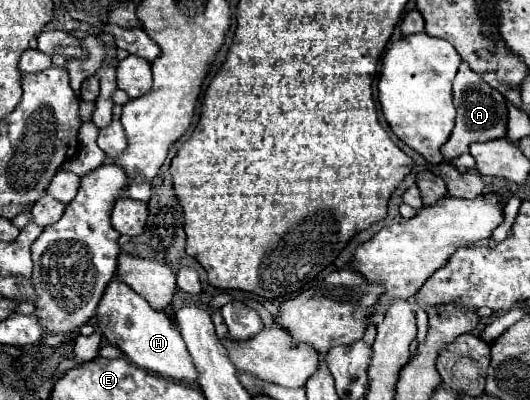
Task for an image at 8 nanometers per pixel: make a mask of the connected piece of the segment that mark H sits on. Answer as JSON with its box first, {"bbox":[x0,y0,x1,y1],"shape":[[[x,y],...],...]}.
{"bbox":[97,276,197,384],"shape":[[[117,276],[107,284],[107,290],[103,292],[97,308],[97,326],[113,346],[117,346],[133,364],[141,366],[143,370],[171,380],[191,384],[197,382],[197,370],[189,358],[179,330],[171,326],[171,320],[163,312],[155,312],[135,290],[117,280]]]}

